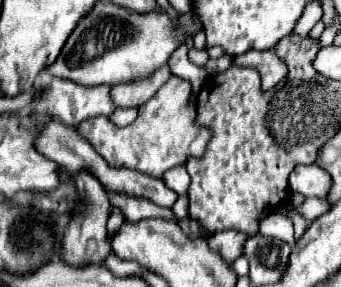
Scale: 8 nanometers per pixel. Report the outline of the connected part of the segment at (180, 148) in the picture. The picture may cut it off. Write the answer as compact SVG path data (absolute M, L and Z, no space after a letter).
M170 76L168 82L138 108L138 118L130 126L118 128L106 116L96 116L82 122L78 132L112 168L130 168L160 178L168 168L184 164L188 156L202 156L210 140L210 132L196 124L196 108L188 106L190 94L188 80Z

